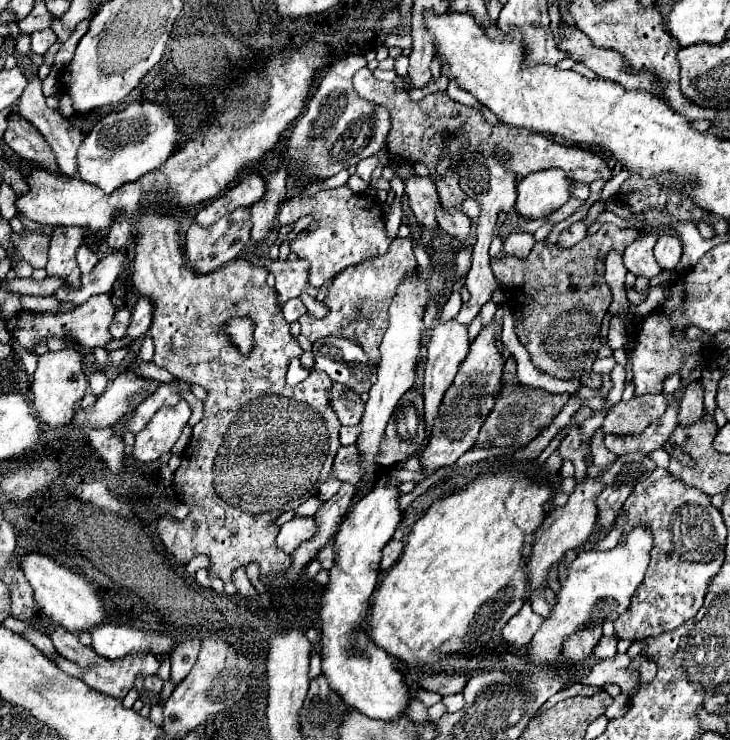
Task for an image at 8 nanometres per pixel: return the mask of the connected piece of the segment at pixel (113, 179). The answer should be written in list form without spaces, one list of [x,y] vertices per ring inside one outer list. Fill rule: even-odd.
[[[131,103],[121,111],[113,111],[91,129],[79,147],[79,177],[91,185],[99,185],[105,193],[115,191],[123,183],[137,181],[149,171],[159,169],[173,153],[177,143],[177,123],[171,111],[159,103]]]

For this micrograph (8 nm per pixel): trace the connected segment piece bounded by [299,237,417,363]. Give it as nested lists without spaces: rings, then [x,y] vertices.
[[[393,239],[391,247],[383,257],[375,257],[375,261],[363,261],[363,265],[355,265],[351,269],[343,269],[331,283],[325,305],[329,307],[329,313],[321,319],[311,317],[305,313],[299,323],[301,323],[301,333],[313,343],[319,337],[325,335],[335,335],[335,337],[347,337],[351,341],[357,341],[361,349],[367,353],[367,357],[373,363],[379,363],[381,353],[379,345],[383,339],[383,333],[389,325],[389,315],[387,309],[397,295],[397,285],[403,283],[407,277],[411,277],[417,271],[417,261],[413,255],[413,243],[411,239]]]

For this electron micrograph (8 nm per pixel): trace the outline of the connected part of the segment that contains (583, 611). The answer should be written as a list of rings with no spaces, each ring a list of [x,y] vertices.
[[[639,523],[629,531],[625,543],[619,543],[609,551],[579,553],[577,559],[569,565],[569,577],[561,583],[561,593],[557,595],[553,613],[543,621],[533,641],[529,643],[531,659],[535,663],[557,663],[563,639],[569,633],[585,625],[601,625],[605,619],[617,619],[627,609],[631,595],[643,581],[651,559],[651,549],[653,533],[645,523]]]

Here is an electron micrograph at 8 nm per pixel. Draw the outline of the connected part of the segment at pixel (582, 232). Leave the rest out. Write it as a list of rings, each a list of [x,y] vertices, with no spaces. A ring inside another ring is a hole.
[[[573,223],[569,229],[565,229],[565,231],[559,235],[557,247],[567,249],[567,247],[571,247],[571,245],[579,243],[585,235],[587,235],[587,227],[585,227],[583,223]]]

